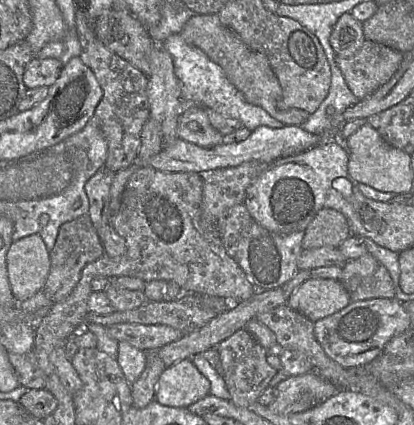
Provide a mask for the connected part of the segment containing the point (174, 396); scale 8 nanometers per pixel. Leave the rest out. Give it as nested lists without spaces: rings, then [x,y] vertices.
[[[183,359],[167,367],[159,377],[155,400],[174,408],[187,408],[211,395],[209,380],[191,359]]]

